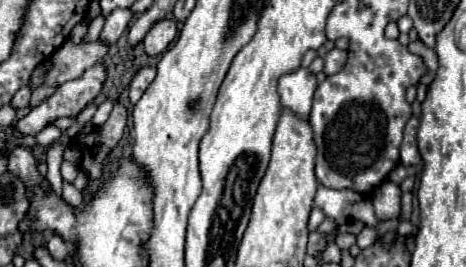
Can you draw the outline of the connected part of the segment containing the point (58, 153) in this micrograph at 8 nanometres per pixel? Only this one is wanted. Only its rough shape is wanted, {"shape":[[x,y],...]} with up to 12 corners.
{"shape":[[64,143],[48,147],[48,181],[52,189],[62,193],[62,155]]}

